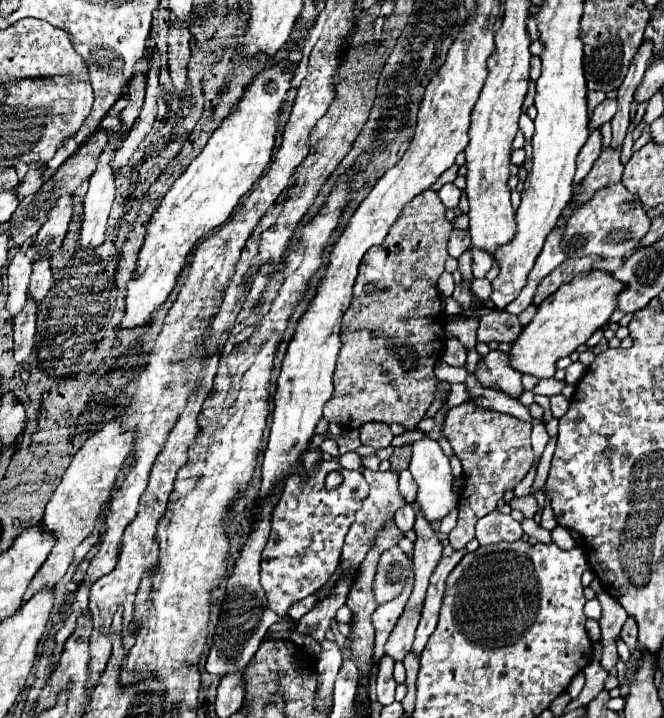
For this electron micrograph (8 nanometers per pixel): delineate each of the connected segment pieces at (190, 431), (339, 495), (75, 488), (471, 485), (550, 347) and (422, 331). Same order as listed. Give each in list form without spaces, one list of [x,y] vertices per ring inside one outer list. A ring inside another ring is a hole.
[[[211,355],[205,357],[205,375],[201,379],[201,387],[195,389],[195,393],[191,395],[183,415],[179,417],[175,429],[171,431],[163,453],[157,457],[153,469],[151,469],[151,479],[149,485],[145,489],[145,493],[141,495],[141,503],[139,503],[139,513],[137,517],[129,523],[129,527],[125,529],[125,537],[121,543],[121,553],[119,553],[119,561],[117,567],[101,577],[97,583],[93,583],[91,587],[91,601],[89,601],[89,609],[91,609],[91,619],[93,619],[93,633],[89,639],[89,681],[87,681],[87,689],[93,689],[99,683],[99,677],[109,661],[111,655],[111,637],[109,637],[109,629],[111,629],[111,619],[115,615],[115,611],[119,607],[123,607],[123,639],[129,635],[129,631],[137,629],[137,621],[133,619],[133,603],[135,603],[135,595],[139,591],[139,583],[141,579],[149,573],[149,567],[157,567],[157,523],[159,519],[165,515],[165,507],[167,507],[167,499],[169,493],[173,491],[173,481],[177,471],[187,463],[187,449],[189,445],[195,441],[197,433],[199,433],[199,425],[197,425],[197,415],[201,409],[201,403],[205,401],[205,397],[209,395],[211,387],[213,387],[213,377],[217,371],[217,363],[219,363],[219,355]]]
[[[317,449],[303,453],[303,469],[307,475],[305,481],[285,481],[279,503],[273,509],[273,529],[261,559],[261,585],[267,593],[269,609],[281,617],[293,603],[309,597],[329,581],[339,565],[341,547],[353,523],[353,515],[361,509],[365,495],[369,495],[369,485],[359,471],[343,469],[335,459],[325,461]],[[331,471],[341,471],[343,483],[327,491],[325,477]]]
[[[117,417],[117,419],[109,421],[101,431],[93,433],[85,441],[85,445],[77,451],[77,455],[73,457],[69,469],[65,471],[59,487],[55,489],[51,501],[45,507],[41,529],[47,535],[55,537],[55,545],[53,545],[47,561],[43,563],[43,567],[33,577],[29,589],[25,591],[23,603],[27,603],[43,587],[51,587],[53,589],[61,581],[61,577],[65,575],[67,567],[73,561],[75,549],[81,545],[81,541],[85,537],[91,535],[91,531],[93,531],[93,527],[95,527],[95,523],[99,519],[99,513],[101,513],[103,505],[111,497],[115,479],[117,479],[119,471],[123,469],[123,463],[125,463],[125,457],[131,451],[133,439],[135,439],[133,431],[123,431],[121,423],[119,423],[119,417]]]
[[[469,401],[453,407],[445,415],[443,435],[451,443],[455,455],[461,459],[465,479],[465,487],[459,495],[459,519],[455,529],[449,533],[449,543],[453,545],[453,549],[463,549],[475,537],[477,519],[495,511],[497,501],[503,497],[503,493],[515,489],[515,485],[527,475],[533,463],[529,441],[531,429],[531,423],[519,421],[511,415],[481,409]]]
[[[599,269],[573,279],[573,283],[561,287],[555,295],[547,297],[539,307],[535,317],[521,335],[513,341],[509,355],[509,365],[519,373],[529,373],[539,379],[553,377],[555,363],[561,357],[569,357],[579,345],[583,345],[597,329],[601,329],[617,305],[617,293],[621,293],[621,281],[613,279],[609,273]]]
[[[429,189],[417,195],[413,203],[405,205],[405,211],[401,211],[401,219],[397,219],[397,223],[391,227],[385,243],[381,243],[379,247],[371,247],[361,261],[359,277],[353,287],[353,301],[343,315],[343,347],[339,351],[333,375],[335,391],[323,409],[323,417],[327,421],[337,421],[348,429],[358,429],[373,421],[399,423],[407,431],[413,431],[433,403],[437,385],[433,367],[439,361],[441,347],[445,343],[445,313],[441,309],[437,279],[445,271],[447,239],[453,229],[453,225],[445,219],[445,211],[447,209],[441,203],[437,191]]]

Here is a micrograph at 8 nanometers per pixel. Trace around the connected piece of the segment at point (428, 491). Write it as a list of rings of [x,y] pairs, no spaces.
[[[423,437],[421,441],[413,443],[413,457],[411,457],[411,465],[409,471],[415,479],[415,483],[419,485],[417,491],[417,499],[415,505],[421,507],[421,511],[425,513],[425,517],[433,523],[443,519],[453,507],[457,507],[457,495],[453,491],[453,473],[451,473],[451,465],[449,465],[449,457],[441,451],[439,443],[431,441],[429,437]]]

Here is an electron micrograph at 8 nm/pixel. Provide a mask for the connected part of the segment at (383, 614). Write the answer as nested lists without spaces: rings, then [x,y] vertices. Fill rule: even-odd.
[[[409,551],[407,557],[411,559],[411,577],[409,577],[409,583],[403,587],[401,595],[395,601],[379,605],[375,609],[375,615],[371,615],[371,621],[375,625],[375,659],[383,657],[383,645],[385,645],[389,633],[393,631],[397,619],[401,617],[401,613],[405,609],[405,603],[409,601],[409,595],[413,591],[413,575],[415,575],[413,573],[413,551]]]

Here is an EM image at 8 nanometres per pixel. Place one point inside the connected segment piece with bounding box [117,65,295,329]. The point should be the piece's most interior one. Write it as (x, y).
(205, 195)

